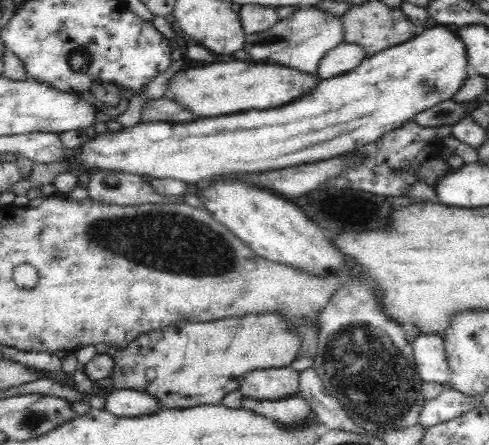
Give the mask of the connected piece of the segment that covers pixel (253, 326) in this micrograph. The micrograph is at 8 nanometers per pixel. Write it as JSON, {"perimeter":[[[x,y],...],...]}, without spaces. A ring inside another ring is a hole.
{"perimeter":[[[276,314],[262,316],[244,316],[244,318],[228,318],[216,322],[178,322],[176,326],[155,330],[140,335],[124,348],[117,349],[113,355],[112,390],[136,390],[150,394],[164,409],[192,408],[202,405],[222,403],[222,399],[231,392],[240,390],[239,378],[247,372],[258,369],[290,367],[297,357],[300,348],[300,336],[296,330],[288,330],[288,324],[280,320]],[[152,368],[156,377],[146,379],[146,370]]]}

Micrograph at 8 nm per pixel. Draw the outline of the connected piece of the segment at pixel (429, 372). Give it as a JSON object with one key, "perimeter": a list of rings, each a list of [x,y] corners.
{"perimeter":[[[418,336],[411,344],[416,370],[423,382],[446,385],[449,376],[443,336]]]}

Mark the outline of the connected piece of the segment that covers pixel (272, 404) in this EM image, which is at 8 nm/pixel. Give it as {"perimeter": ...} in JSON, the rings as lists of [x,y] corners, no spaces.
{"perimeter":[[[300,395],[296,396],[296,398],[282,399],[280,401],[254,400],[244,397],[241,400],[241,406],[270,420],[279,422],[284,428],[298,426],[310,416],[313,420],[317,420],[308,401],[302,399]]]}

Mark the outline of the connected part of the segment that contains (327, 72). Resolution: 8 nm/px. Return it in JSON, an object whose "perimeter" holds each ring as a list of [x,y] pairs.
{"perimeter":[[[343,42],[324,54],[324,58],[317,65],[315,74],[324,80],[340,76],[354,70],[366,57],[367,54],[360,45]]]}

